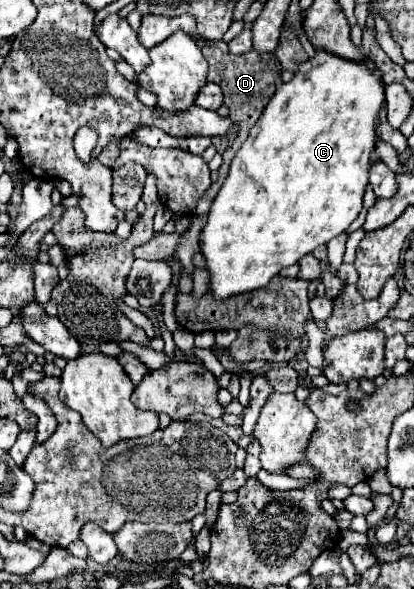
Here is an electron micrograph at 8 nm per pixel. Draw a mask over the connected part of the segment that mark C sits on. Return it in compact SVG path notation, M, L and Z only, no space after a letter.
M318 51L312 59L300 63L300 69L294 75L294 79L290 83L282 83L276 89L276 93L270 99L270 103L266 105L264 113L256 121L256 125L250 129L248 139L238 149L238 153L230 165L230 173L226 177L222 189L218 191L216 199L212 201L208 221L200 233L200 251L206 259L206 269L210 275L208 291L214 295L214 299L222 301L222 299L228 299L238 293L248 293L248 291L266 287L270 283L270 279L274 275L278 275L284 267L296 265L304 255L312 253L318 245L326 245L330 239L334 239L336 235L344 233L350 227L350 223L362 211L362 197L364 197L364 189L368 185L370 153L374 149L374 139L378 139L378 135L374 133L374 123L378 123L378 111L382 107L382 101L384 101L384 87L382 87L382 75L378 69L370 71L366 67L366 63L346 63L346 59L338 59L336 55L326 55L326 51Z

